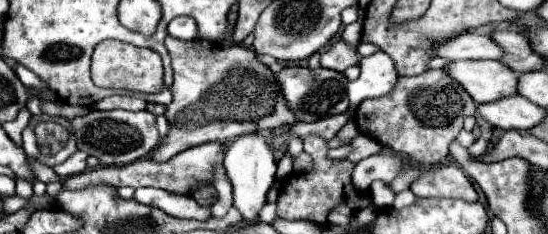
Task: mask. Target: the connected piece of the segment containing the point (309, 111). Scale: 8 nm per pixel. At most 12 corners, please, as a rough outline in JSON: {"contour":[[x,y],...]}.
{"contour":[[286,66],[276,74],[300,122],[348,110],[342,72]]}

